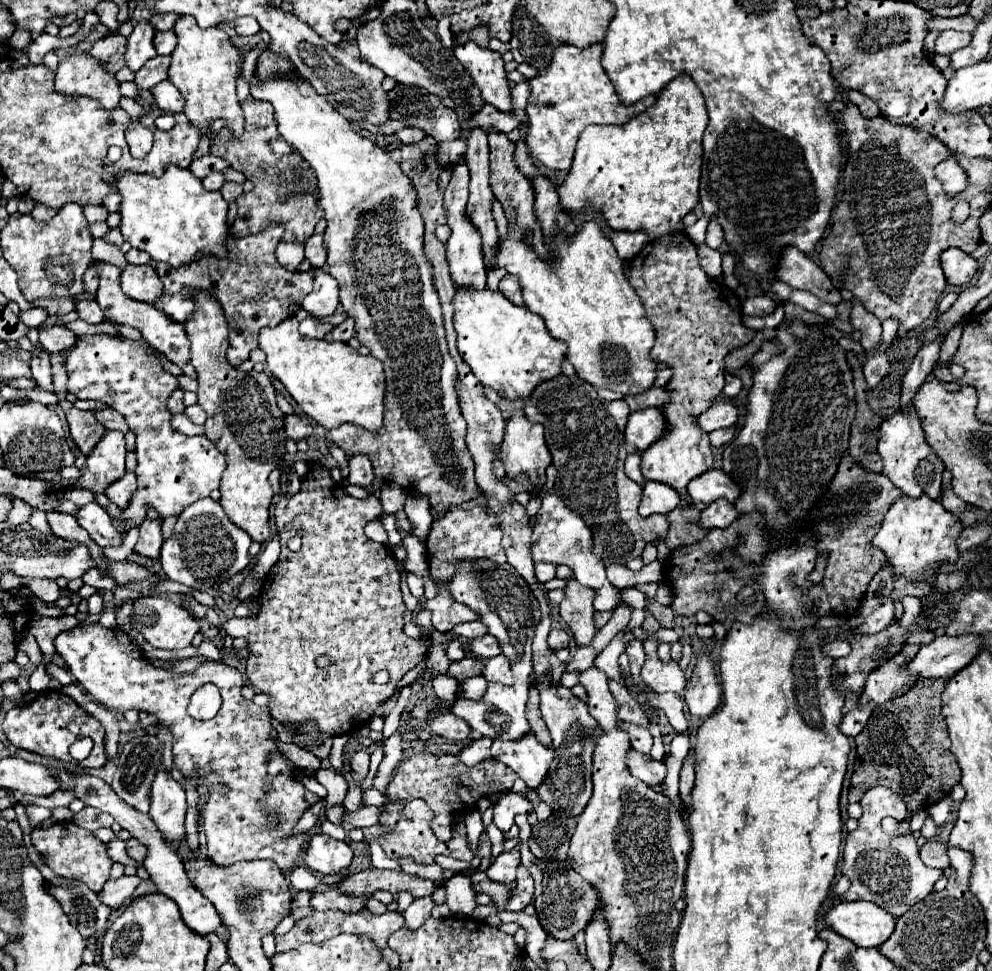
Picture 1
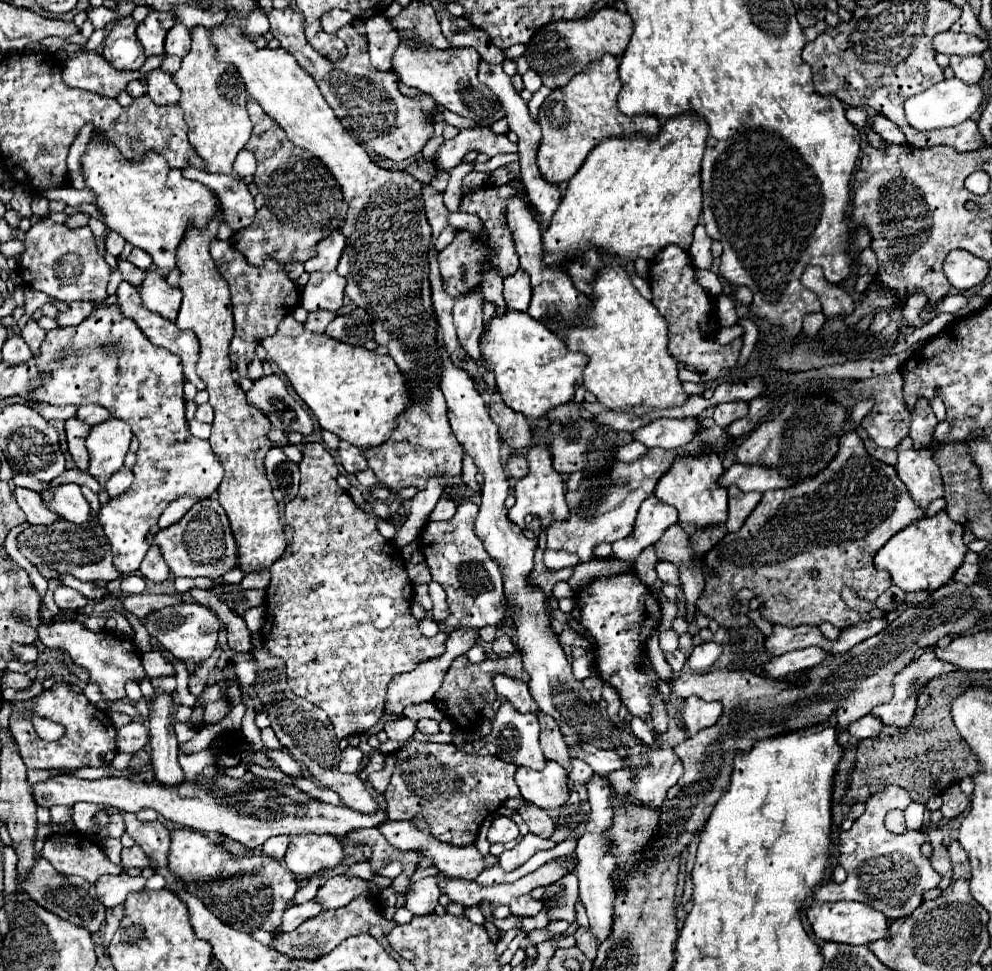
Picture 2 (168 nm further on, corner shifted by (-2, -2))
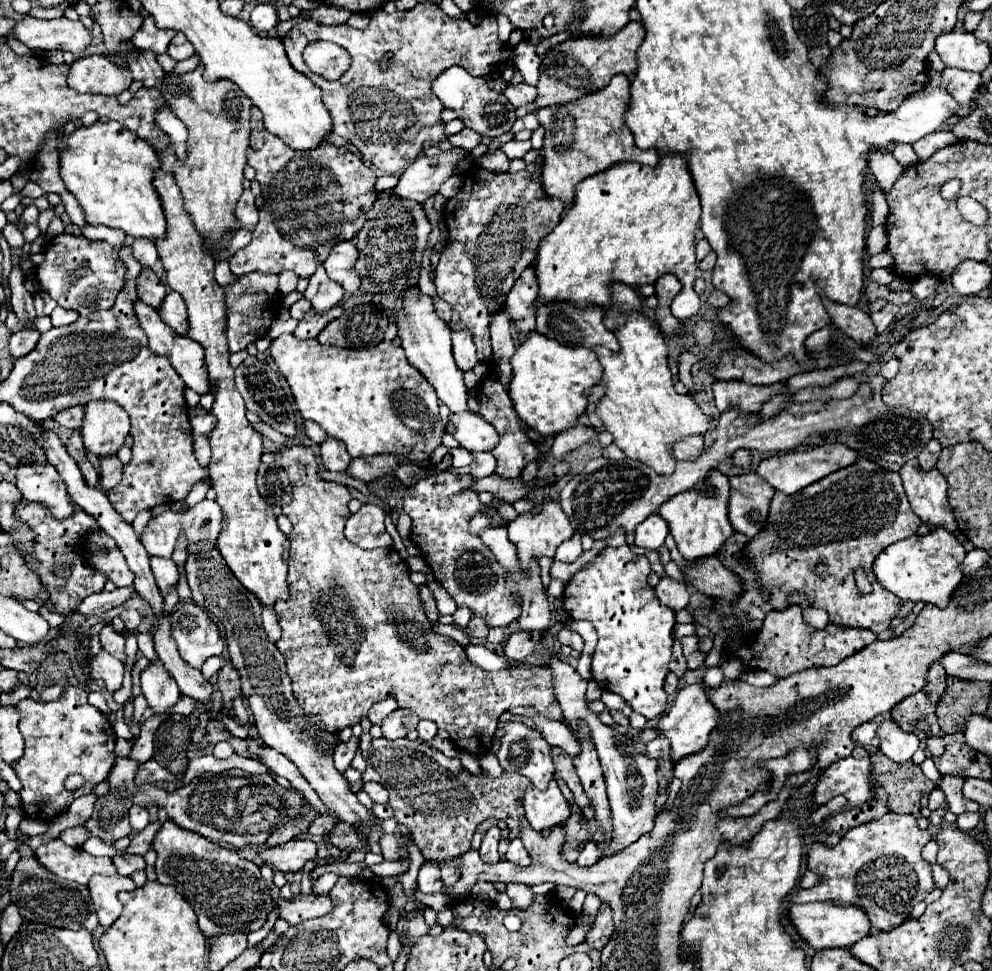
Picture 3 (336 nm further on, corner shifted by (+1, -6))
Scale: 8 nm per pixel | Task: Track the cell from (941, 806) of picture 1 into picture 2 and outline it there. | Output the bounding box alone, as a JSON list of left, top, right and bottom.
[940,783,970,819]

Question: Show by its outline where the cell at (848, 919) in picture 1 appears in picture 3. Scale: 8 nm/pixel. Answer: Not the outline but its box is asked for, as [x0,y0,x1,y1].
[789,903,871,951]

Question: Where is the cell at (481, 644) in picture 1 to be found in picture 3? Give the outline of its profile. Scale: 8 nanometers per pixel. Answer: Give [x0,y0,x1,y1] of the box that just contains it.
[503,631,537,661]

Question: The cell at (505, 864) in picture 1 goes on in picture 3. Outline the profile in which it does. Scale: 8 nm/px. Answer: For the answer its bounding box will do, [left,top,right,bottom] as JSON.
[505,837,531,865]

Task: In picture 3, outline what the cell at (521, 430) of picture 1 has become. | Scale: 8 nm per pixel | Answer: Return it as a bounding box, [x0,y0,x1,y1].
[509,497,575,559]

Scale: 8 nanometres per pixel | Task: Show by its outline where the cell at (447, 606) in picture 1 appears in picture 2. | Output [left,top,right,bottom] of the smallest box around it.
[418,499,506,629]

